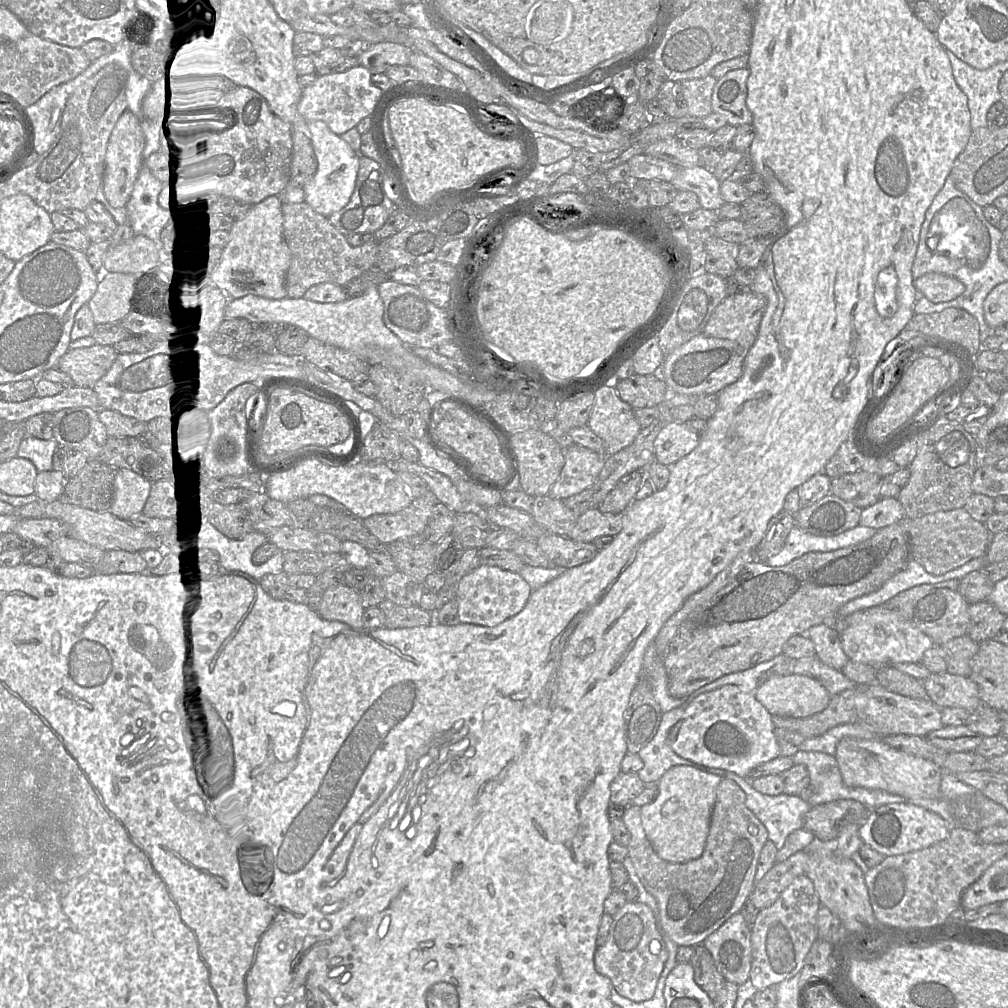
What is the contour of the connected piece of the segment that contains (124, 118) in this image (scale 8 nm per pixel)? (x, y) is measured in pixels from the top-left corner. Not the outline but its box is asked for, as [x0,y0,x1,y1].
[102,109,146,208]

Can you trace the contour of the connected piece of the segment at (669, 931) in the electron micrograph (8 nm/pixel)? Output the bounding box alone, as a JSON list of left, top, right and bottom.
[621,778,768,947]

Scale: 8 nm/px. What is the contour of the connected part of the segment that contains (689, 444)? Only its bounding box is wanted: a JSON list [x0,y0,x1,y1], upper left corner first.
[654,424,700,467]

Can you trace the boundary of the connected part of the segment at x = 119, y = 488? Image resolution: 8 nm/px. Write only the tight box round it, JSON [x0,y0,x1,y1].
[110,469,151,521]

